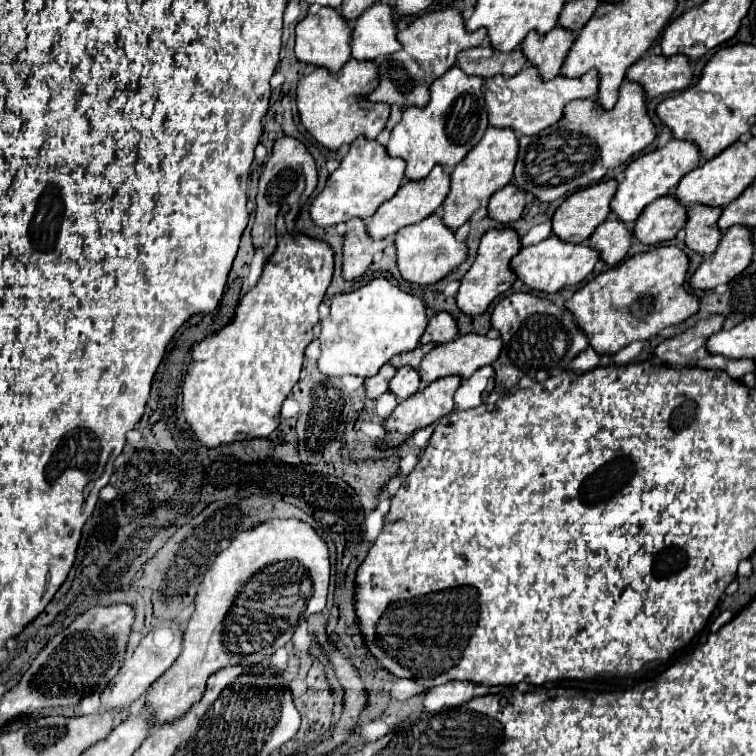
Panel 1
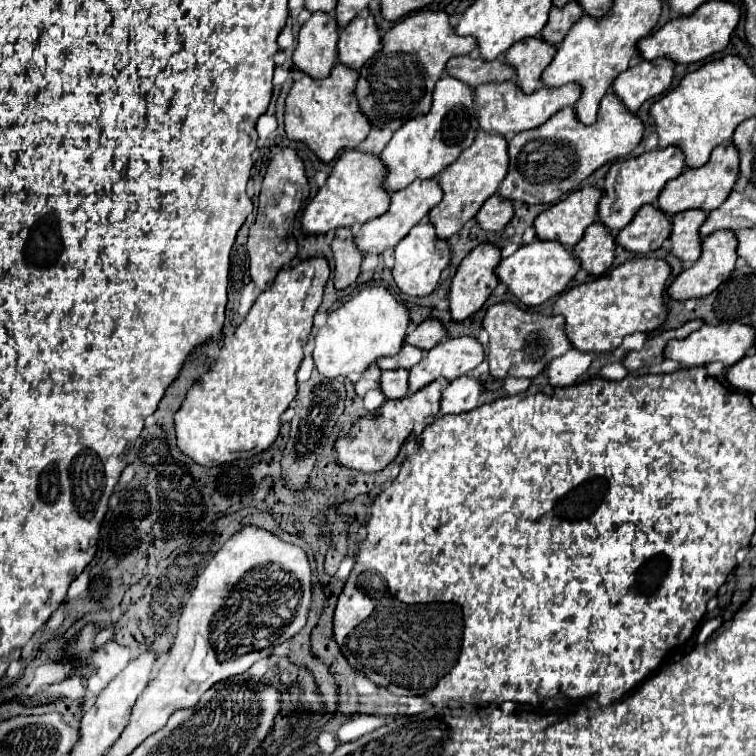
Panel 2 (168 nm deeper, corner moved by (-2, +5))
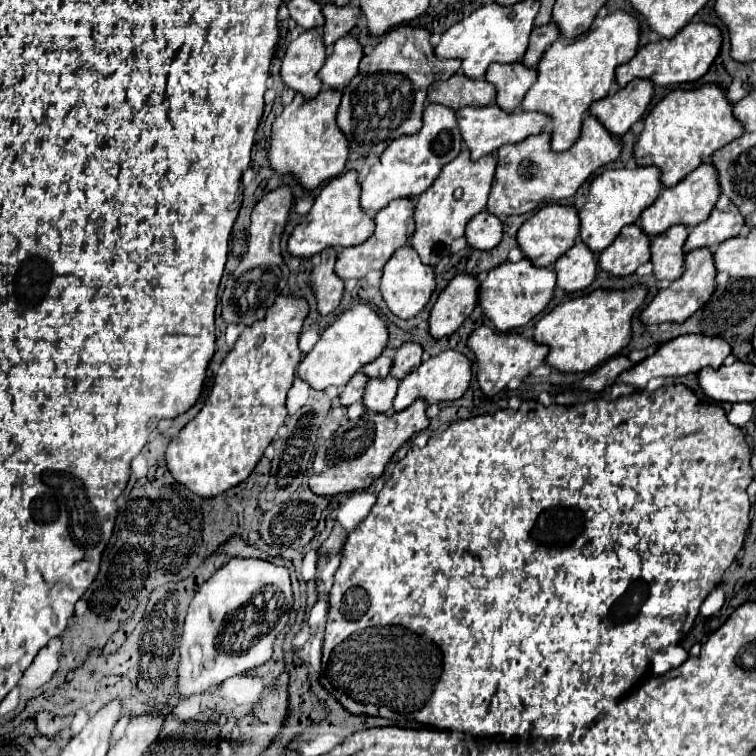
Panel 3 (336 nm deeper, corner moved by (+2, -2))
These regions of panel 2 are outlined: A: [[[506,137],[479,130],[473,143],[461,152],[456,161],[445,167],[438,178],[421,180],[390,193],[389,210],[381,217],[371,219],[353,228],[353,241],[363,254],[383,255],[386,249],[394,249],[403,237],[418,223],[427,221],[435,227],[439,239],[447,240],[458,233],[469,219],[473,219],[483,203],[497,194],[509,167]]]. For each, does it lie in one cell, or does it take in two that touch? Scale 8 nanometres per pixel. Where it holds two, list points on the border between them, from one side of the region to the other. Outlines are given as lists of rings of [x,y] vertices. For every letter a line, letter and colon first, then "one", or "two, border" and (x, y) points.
A: two, border (438, 178), (437, 183), (442, 197), (428, 212), (427, 220)

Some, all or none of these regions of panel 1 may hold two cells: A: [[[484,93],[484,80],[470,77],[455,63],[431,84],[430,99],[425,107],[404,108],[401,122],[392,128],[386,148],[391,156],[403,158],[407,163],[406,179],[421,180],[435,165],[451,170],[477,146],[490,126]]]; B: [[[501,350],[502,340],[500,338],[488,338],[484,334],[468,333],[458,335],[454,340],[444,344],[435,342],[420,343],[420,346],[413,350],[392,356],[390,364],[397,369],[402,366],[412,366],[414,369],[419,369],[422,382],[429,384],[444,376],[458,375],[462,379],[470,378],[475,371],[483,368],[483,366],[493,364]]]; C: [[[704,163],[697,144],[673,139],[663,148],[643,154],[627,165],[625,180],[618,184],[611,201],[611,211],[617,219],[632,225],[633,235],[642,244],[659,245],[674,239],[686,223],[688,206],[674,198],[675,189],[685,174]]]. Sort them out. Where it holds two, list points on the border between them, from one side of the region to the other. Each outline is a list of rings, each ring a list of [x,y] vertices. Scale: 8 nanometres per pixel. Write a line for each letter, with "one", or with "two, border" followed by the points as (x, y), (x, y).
A: one
B: two, border (438, 345), (435, 345), (421, 359), (418, 368)
C: two, border (673, 195), (668, 194), (652, 201), (631, 224)

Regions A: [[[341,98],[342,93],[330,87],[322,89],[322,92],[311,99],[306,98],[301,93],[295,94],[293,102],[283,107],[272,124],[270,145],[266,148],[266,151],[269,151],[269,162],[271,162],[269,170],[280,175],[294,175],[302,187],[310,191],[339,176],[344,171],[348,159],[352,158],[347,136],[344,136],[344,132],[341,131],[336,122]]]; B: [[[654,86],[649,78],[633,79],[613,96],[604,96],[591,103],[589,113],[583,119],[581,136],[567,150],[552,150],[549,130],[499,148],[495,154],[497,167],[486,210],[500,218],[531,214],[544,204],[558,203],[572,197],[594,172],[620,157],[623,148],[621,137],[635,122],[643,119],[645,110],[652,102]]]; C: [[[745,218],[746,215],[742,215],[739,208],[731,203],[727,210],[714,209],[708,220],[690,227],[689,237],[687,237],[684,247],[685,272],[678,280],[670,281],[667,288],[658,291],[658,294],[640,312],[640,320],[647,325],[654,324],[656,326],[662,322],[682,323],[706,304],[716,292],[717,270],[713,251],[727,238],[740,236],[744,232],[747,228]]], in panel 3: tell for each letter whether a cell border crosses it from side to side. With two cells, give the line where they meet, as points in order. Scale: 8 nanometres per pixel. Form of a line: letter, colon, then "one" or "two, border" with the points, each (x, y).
A: one
B: two, border (589, 113), (594, 115), (612, 134), (620, 137)
C: two, border (712, 251), (706, 247), (698, 247), (686, 253)

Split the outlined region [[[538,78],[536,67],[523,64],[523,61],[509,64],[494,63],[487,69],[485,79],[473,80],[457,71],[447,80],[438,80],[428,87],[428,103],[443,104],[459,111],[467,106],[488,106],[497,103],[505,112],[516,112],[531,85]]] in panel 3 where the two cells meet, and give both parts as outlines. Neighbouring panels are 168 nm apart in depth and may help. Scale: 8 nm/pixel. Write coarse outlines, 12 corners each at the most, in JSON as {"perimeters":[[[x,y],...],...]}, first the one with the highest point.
{"perimeters":[[[523,61],[490,64],[485,75],[496,103],[521,108],[537,78]],[[457,71],[428,87],[428,103],[459,111],[496,103],[487,79]]]}

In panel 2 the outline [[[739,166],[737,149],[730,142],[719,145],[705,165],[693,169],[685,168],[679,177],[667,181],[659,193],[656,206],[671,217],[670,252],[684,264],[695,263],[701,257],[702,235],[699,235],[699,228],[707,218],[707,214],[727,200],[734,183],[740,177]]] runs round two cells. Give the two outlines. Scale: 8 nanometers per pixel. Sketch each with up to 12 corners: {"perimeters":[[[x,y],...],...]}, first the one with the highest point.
{"perimeters":[[[730,142],[705,165],[667,181],[656,206],[670,217],[708,214],[740,177]],[[707,214],[670,218],[670,252],[684,264],[701,257],[699,228]]]}

